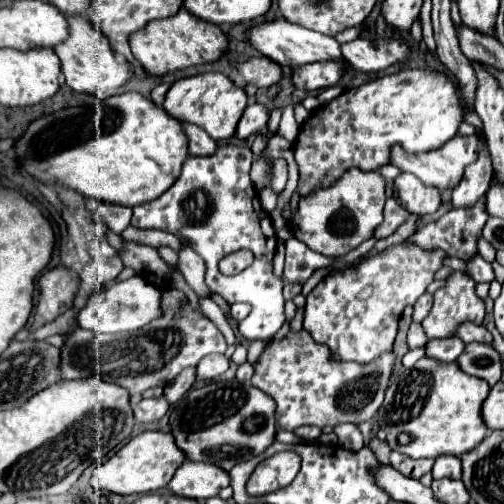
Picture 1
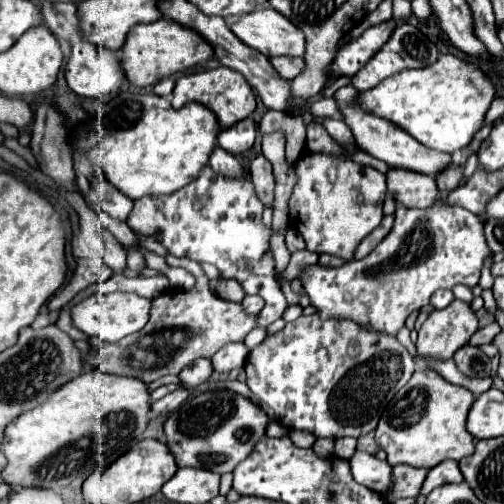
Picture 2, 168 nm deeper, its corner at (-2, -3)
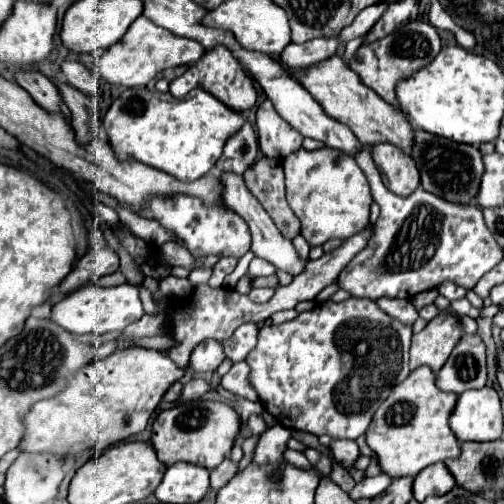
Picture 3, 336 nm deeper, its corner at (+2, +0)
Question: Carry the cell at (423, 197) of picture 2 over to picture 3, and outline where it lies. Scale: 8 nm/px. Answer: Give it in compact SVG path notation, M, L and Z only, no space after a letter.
M374 144L370 148L370 154L382 174L384 186L390 192L398 196L408 196L420 186L420 176L414 160L406 152L402 152L398 146Z

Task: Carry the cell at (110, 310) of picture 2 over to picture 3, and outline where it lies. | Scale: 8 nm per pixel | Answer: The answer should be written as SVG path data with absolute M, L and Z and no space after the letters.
M90 284L84 288L74 290L72 294L68 294L64 300L60 300L58 304L52 306L52 322L60 324L62 328L66 328L72 334L106 334L106 332L114 332L114 330L124 330L128 324L140 320L144 314L140 296L138 296L138 288L132 284L120 284L120 286L100 286L100 284Z

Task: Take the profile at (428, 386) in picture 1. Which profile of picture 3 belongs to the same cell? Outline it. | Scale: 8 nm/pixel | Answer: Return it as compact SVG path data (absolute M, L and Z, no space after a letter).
M426 366L412 370L410 376L396 384L390 396L380 404L366 430L366 444L376 454L380 470L392 478L414 478L426 466L460 456L460 442L454 438L448 426L448 418L458 396L442 392L434 380L436 376Z

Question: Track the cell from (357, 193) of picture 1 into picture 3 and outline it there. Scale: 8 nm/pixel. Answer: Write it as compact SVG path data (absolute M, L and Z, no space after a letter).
M332 148L292 152L282 160L286 176L286 200L294 214L302 222L302 236L310 246L322 246L330 238L350 238L366 228L370 222L372 194L364 172L358 168L356 160L342 156L342 152Z

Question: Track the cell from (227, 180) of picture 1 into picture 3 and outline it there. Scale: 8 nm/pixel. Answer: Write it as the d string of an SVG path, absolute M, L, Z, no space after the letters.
M176 196L174 200L152 200L142 212L142 216L156 218L158 222L162 222L186 244L192 256L218 254L240 258L250 250L250 230L236 212L222 206L206 208L206 204L202 204L202 200L194 196Z

